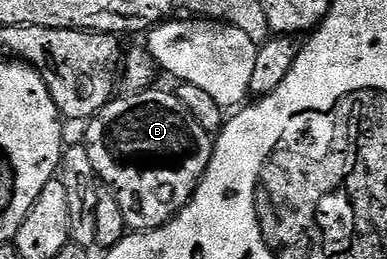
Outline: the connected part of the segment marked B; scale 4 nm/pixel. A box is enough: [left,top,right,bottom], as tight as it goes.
[85,89,215,232]

